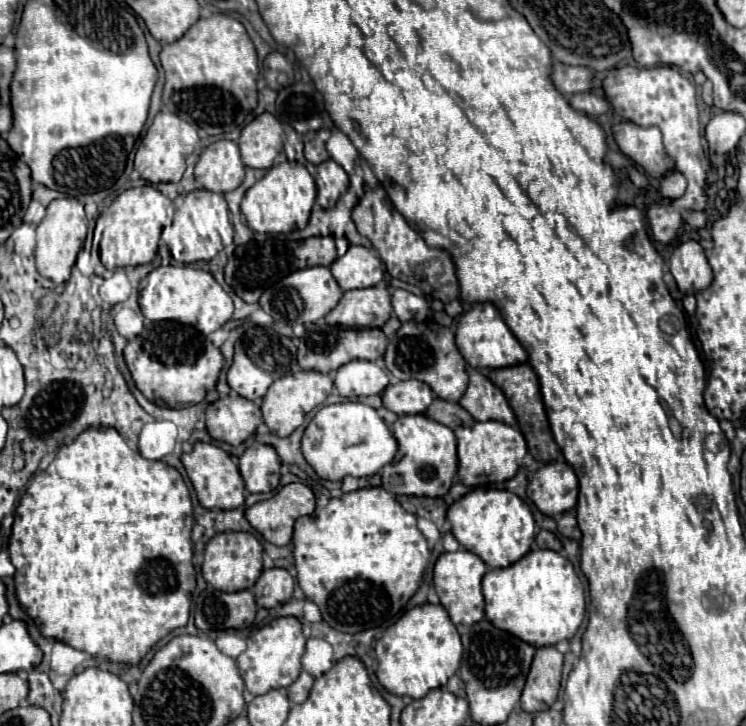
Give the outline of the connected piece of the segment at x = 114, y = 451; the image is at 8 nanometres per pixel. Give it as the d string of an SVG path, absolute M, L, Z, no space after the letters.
M114 428L86 430L72 444L60 446L54 460L46 466L46 470L40 470L34 474L32 482L28 484L14 512L8 552L10 552L10 562L16 568L14 586L16 586L18 602L22 610L40 626L42 636L64 642L76 650L88 652L90 656L104 656L110 662L138 664L156 642L160 642L174 628L186 626L188 622L190 594L196 588L196 580L194 580L196 572L192 566L192 540L190 540L192 526L194 526L194 516L192 516L190 492L176 468L172 468L170 464L162 460L152 462L152 460L142 458L140 452L130 448L128 442Z

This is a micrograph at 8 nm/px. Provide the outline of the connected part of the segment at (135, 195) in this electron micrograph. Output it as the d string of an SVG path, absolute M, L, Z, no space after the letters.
M146 184L142 188L130 188L124 194L120 194L110 204L104 216L106 216L106 228L100 240L102 264L108 270L114 266L120 266L120 268L140 266L140 264L148 264L156 256L160 232L166 220L172 220L174 216L174 202L164 194L160 194L154 186Z

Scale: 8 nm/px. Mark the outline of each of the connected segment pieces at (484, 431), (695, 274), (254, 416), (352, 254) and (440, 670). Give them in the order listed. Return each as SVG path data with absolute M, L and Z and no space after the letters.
M476 422L470 428L456 428L456 442L458 442L458 476L466 486L486 486L486 484L500 484L510 480L524 456L526 456L526 442L518 428L506 426L502 422Z
M682 242L670 258L670 272L682 294L696 294L710 286L712 270L698 242Z
M237 394L222 396L206 408L206 430L214 440L238 446L262 422L260 408Z
M350 246L348 252L330 266L330 270L342 290L376 286L384 278L380 260L364 246Z
M422 604L408 610L398 622L384 630L374 650L378 660L378 682L390 694L410 698L422 698L428 690L446 686L448 678L458 672L462 658L462 642L456 626L440 604Z

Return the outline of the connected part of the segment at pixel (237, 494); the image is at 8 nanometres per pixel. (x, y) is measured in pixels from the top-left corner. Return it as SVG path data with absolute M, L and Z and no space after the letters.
M196 442L192 452L182 454L180 460L182 460L186 474L196 490L196 496L204 508L208 508L208 510L212 510L212 508L234 510L244 504L244 494L246 494L244 480L236 468L236 464L230 460L230 456L222 448L218 448L214 444L206 444L206 442Z

